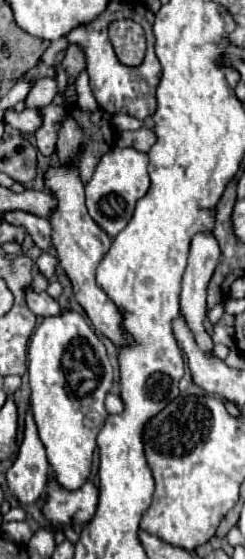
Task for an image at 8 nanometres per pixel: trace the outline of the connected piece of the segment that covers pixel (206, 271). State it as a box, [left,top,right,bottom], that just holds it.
[181,232,219,352]

